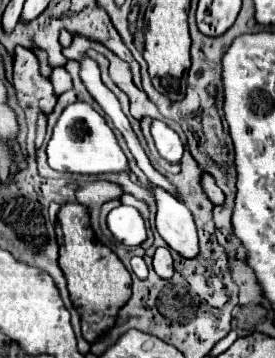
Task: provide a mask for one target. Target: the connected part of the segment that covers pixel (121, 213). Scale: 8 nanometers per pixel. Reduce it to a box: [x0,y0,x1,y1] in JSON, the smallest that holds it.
[108,206,148,246]

